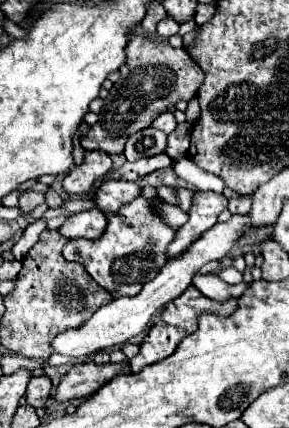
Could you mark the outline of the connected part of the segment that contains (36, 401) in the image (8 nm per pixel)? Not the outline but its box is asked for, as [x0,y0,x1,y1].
[27,376,51,408]

